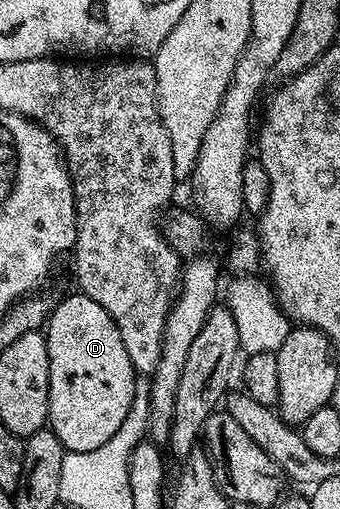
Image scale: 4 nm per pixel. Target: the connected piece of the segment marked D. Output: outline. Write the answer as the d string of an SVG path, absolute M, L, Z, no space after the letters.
M73 292L63 302L59 301L50 312L48 325L45 327L48 344L48 368L50 369L50 421L49 429L56 432L60 444L69 453L92 452L92 448L100 448L112 436L124 420L131 417L134 406L134 365L128 360L128 351L124 348L124 340L120 340L120 328L92 300L81 292Z

